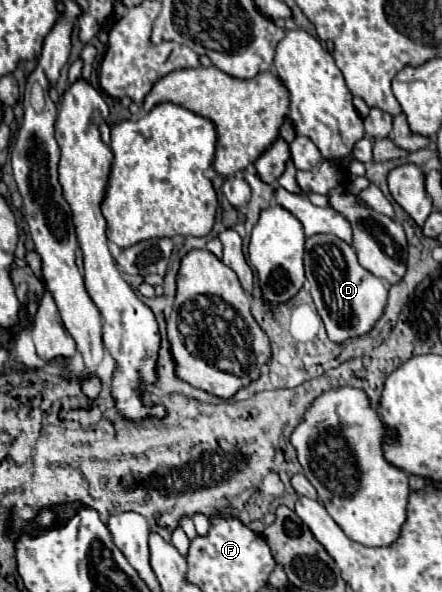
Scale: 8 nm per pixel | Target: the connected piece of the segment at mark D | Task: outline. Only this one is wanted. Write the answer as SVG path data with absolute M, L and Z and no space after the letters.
M316 234L306 238L304 268L306 280L310 282L310 294L332 342L340 344L346 338L366 334L380 318L386 306L388 288L380 278L358 264L354 248L344 240L334 234Z

